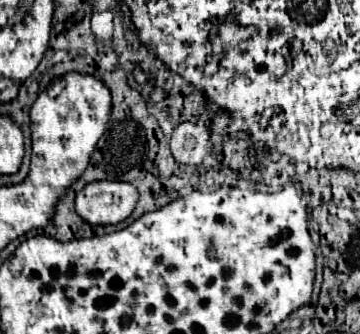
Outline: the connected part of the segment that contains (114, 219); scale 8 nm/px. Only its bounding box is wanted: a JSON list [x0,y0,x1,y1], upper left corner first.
[75,181,139,227]

